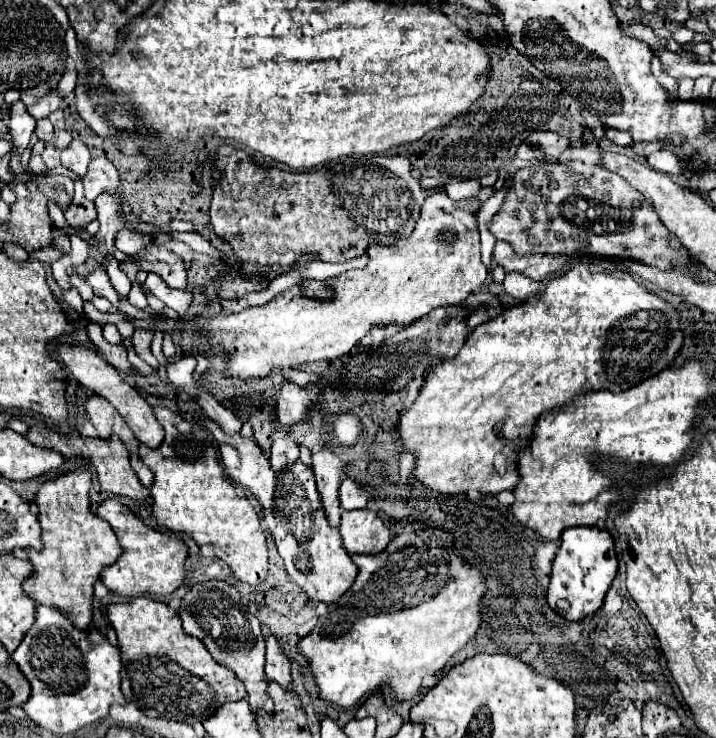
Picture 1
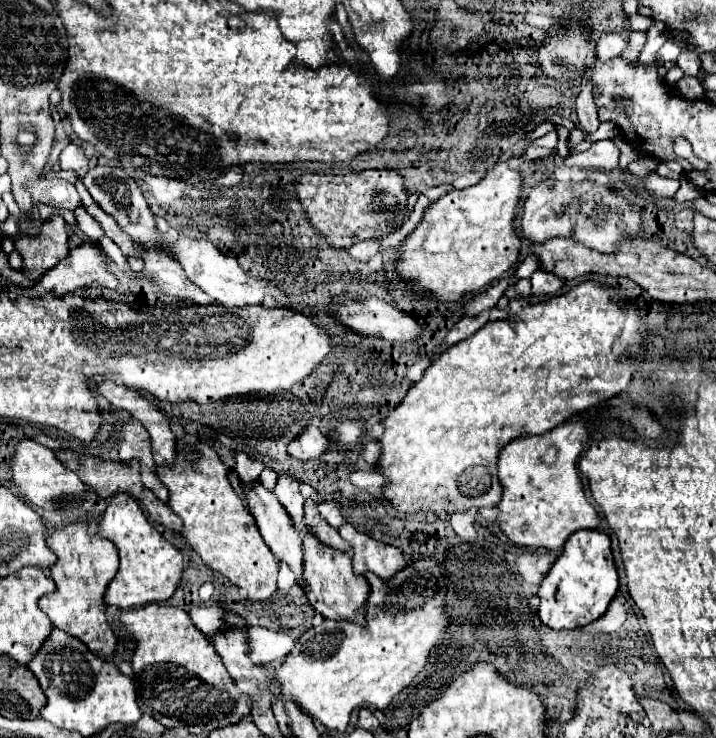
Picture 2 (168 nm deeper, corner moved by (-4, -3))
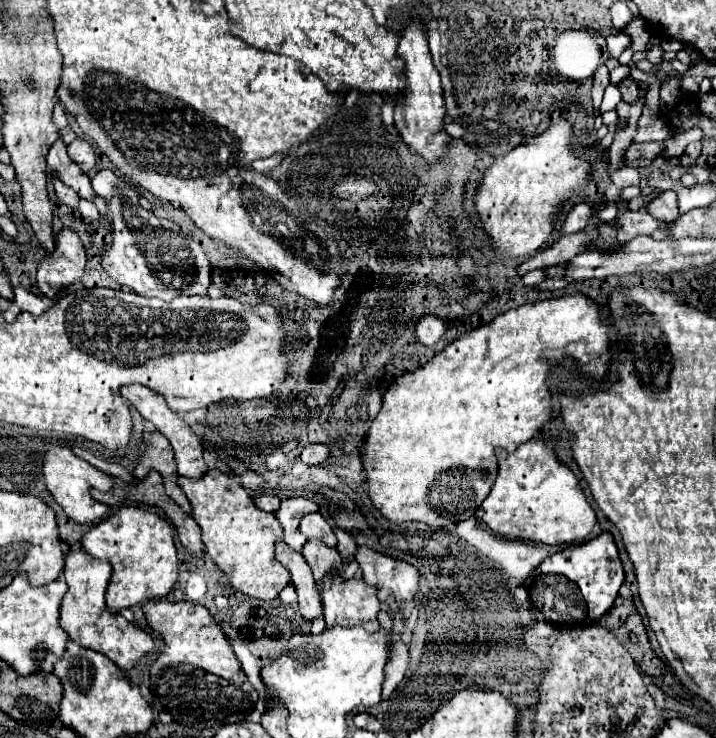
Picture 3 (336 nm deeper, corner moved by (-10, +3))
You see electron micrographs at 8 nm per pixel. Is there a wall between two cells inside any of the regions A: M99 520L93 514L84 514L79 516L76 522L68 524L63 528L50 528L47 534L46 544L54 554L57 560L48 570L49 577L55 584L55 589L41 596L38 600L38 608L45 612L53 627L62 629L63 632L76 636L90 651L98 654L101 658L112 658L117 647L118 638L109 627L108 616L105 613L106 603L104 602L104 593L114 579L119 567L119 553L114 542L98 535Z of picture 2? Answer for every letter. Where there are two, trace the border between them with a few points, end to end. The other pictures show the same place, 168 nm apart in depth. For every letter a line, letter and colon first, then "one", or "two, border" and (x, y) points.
A: one

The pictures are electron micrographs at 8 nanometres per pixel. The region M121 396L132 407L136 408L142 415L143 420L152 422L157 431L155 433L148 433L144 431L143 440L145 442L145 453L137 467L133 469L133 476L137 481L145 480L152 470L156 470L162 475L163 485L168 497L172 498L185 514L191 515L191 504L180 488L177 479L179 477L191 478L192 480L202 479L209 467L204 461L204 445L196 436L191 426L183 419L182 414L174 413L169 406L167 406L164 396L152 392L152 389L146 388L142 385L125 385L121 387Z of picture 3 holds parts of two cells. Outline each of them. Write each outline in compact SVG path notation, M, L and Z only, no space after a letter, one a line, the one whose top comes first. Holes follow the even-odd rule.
M125 385L121 387L121 396L123 399L129 403L132 407L136 408L138 412L142 415L143 420L152 422L157 431L160 431L173 448L173 453L175 454L175 461L177 466L177 472L179 477L191 478L192 480L202 479L206 472L208 472L209 467L204 461L204 445L196 436L195 432L192 430L191 426L187 424L187 421L183 419L182 414L174 413L169 406L167 406L166 399L164 396L152 392L152 389L146 388L142 385Z
M144 431L145 453L137 467L133 469L133 476L137 481L145 480L152 470L162 475L163 485L168 497L172 498L185 514L191 515L191 504L180 488L177 479L179 478L175 461L175 454L170 441L160 431L148 433Z

